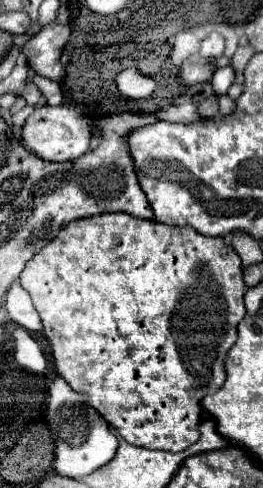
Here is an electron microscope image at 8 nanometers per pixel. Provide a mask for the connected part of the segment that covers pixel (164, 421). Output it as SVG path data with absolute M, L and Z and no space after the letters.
M103 213L87 219L77 219L65 225L55 239L51 239L39 253L35 253L21 277L23 289L31 295L33 305L43 321L45 337L51 343L57 373L79 393L89 397L89 405L101 413L101 417L117 429L117 433L131 445L155 449L155 451L183 451L199 439L201 399L215 393L225 381L223 361L227 351L237 341L237 325L245 315L243 295L245 285L241 277L241 261L233 247L223 243L223 237L205 237L191 227L171 227L159 221L147 221L129 213Z

